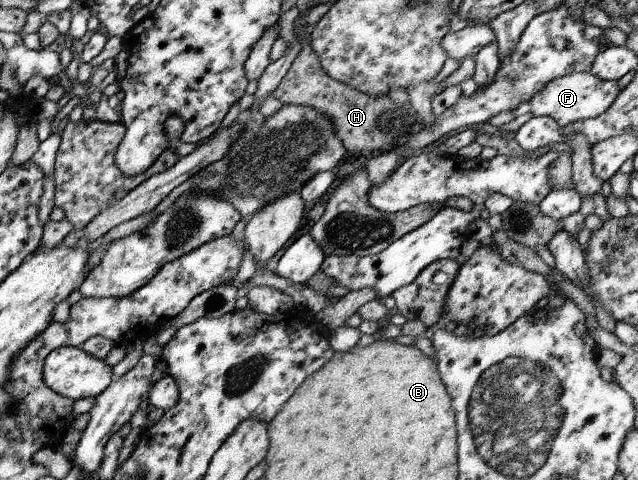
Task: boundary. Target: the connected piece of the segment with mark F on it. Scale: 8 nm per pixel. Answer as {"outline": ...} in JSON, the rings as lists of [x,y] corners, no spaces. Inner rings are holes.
{"outline":[[[591,72],[573,73],[547,82],[543,92],[535,94],[533,100],[529,101],[527,106],[530,108],[533,117],[549,116],[563,129],[563,126],[573,124],[577,120],[595,119],[603,112],[607,112],[613,106],[615,98],[619,96],[620,92],[618,82],[615,80],[600,80]]]}

